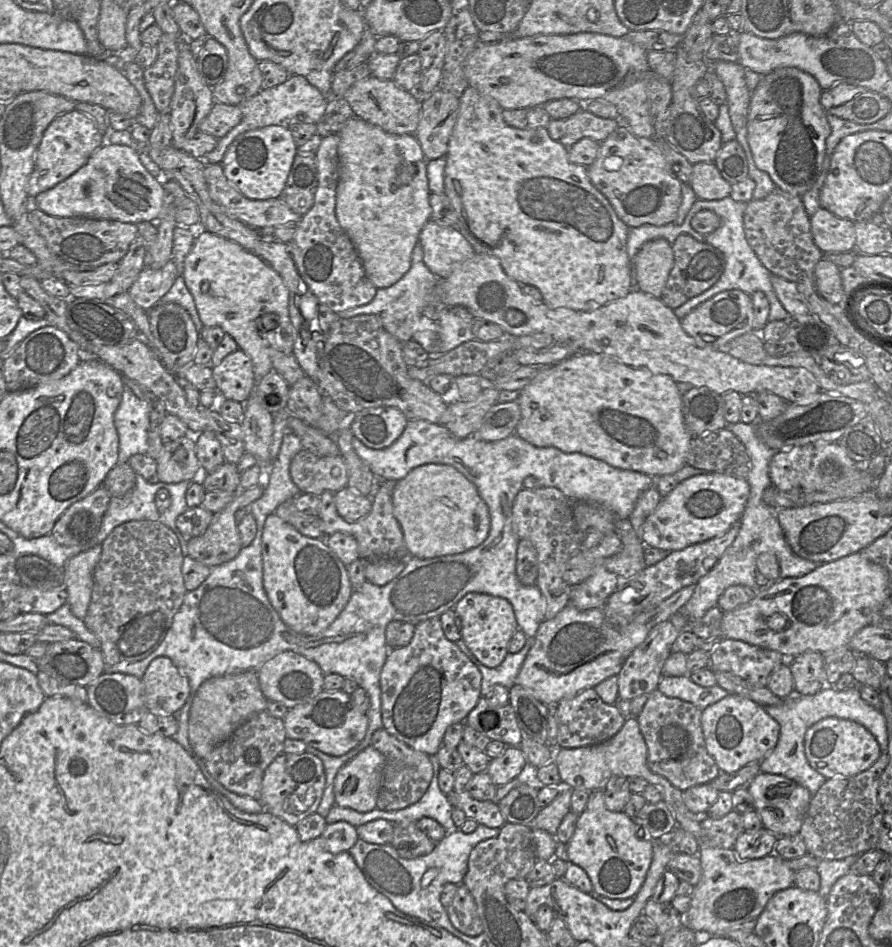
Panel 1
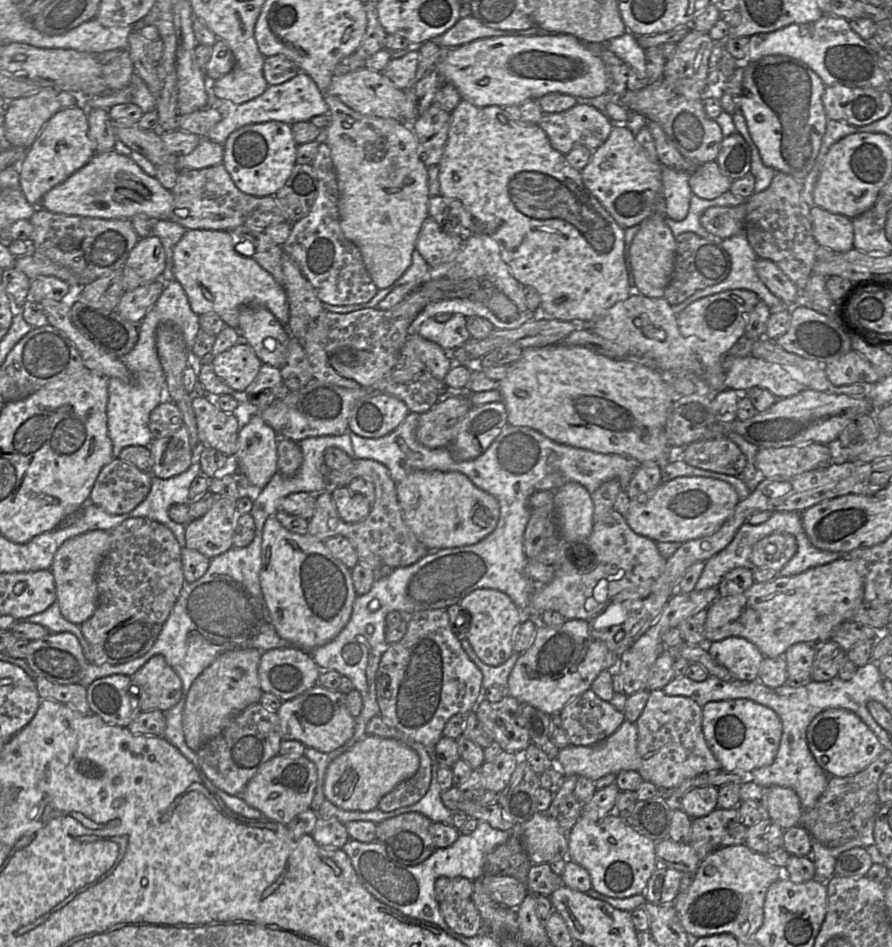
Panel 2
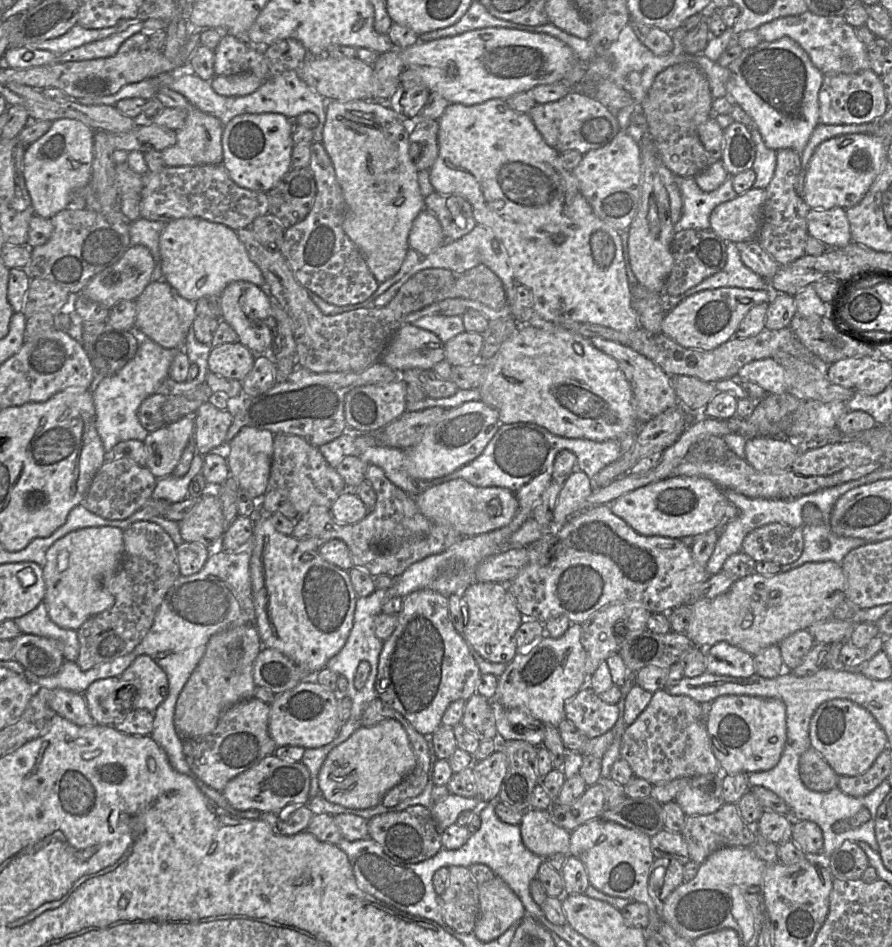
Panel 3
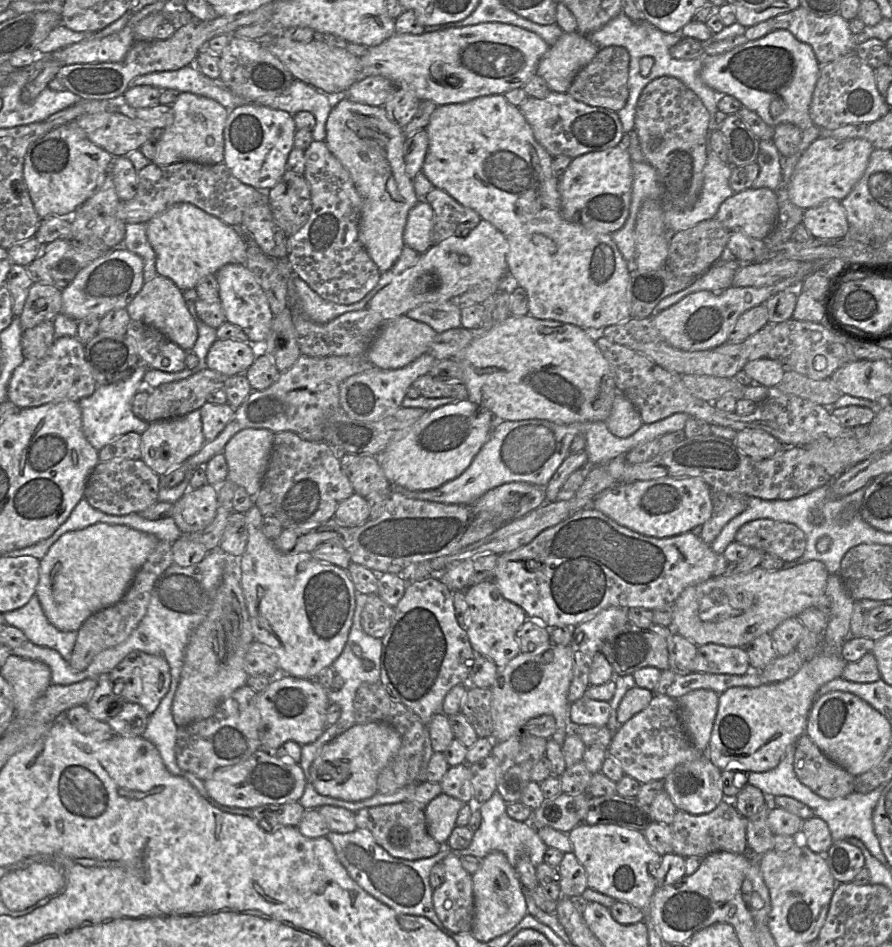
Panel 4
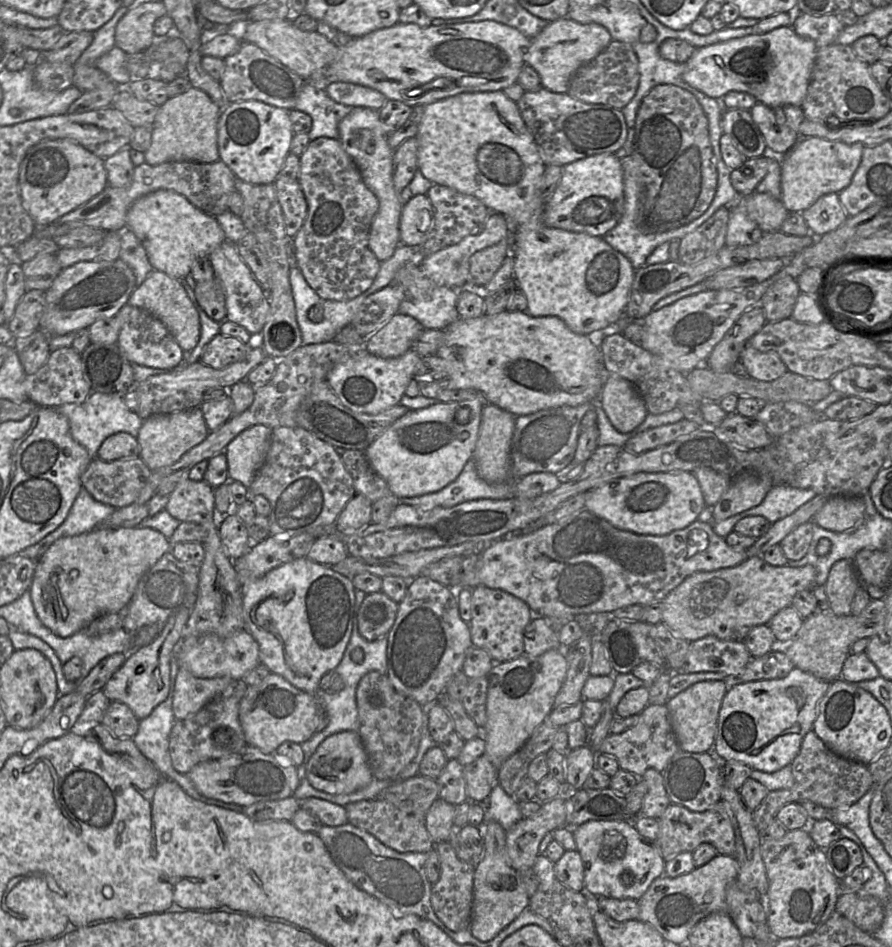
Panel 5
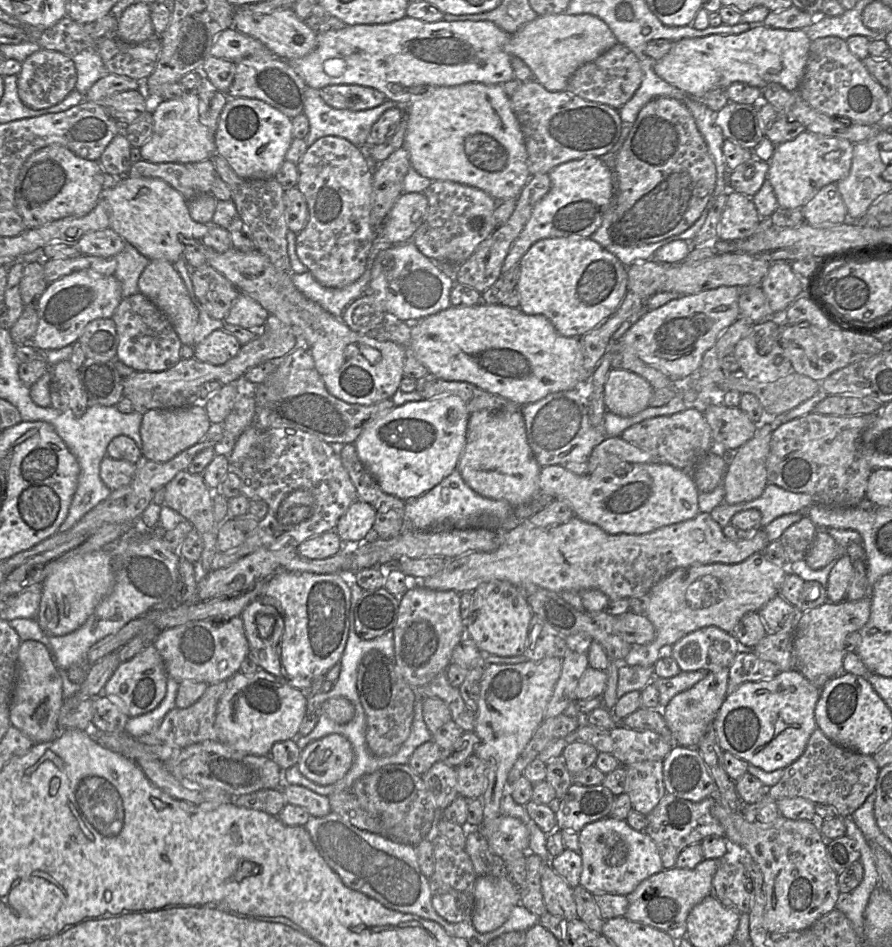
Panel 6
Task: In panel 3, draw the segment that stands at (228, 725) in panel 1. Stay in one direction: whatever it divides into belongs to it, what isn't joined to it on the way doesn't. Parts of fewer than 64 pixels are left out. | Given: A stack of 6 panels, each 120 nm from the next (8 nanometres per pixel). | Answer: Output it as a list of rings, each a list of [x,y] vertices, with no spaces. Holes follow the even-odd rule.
[[[255,625],[232,626],[211,636],[202,659],[192,672],[176,702],[174,726],[182,742],[210,734],[225,710],[240,701],[254,697],[256,685],[253,679],[253,666],[262,647]]]

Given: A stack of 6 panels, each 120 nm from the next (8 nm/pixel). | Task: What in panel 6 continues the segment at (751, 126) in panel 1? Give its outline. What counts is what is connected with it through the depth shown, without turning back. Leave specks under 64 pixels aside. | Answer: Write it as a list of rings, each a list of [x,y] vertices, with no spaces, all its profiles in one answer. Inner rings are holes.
[[[756,27],[740,34],[712,34],[705,37],[682,38],[673,42],[670,51],[654,65],[655,73],[686,93],[702,97],[717,88],[726,89],[734,82],[764,88],[769,83],[778,83],[788,91],[797,91],[805,72],[811,40],[802,29],[777,29]]]

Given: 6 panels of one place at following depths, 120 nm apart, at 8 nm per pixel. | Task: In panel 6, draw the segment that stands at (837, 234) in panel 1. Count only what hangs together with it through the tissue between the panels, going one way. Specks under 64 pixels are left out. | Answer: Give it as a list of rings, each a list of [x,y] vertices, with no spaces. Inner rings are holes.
[[[837,183],[822,187],[801,208],[805,222],[809,224],[841,224],[848,220],[847,208],[837,188]]]

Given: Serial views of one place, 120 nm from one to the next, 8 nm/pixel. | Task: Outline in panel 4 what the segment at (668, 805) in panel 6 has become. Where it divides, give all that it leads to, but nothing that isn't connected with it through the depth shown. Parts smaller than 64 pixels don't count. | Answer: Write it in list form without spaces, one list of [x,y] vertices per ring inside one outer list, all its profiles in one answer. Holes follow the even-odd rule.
[[[724,799],[714,810],[706,814],[691,814],[677,810],[670,829],[673,836],[673,853],[683,857],[705,857],[714,852],[750,854],[747,842],[747,819],[729,799]]]

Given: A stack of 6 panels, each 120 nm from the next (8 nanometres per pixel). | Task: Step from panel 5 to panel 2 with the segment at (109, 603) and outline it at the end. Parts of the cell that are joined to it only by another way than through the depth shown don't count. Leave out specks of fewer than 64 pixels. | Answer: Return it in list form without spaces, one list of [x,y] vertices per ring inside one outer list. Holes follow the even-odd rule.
[[[92,530],[66,540],[56,551],[50,571],[56,587],[56,602],[61,615],[81,626],[94,614],[98,605],[97,570],[111,542],[110,531]]]

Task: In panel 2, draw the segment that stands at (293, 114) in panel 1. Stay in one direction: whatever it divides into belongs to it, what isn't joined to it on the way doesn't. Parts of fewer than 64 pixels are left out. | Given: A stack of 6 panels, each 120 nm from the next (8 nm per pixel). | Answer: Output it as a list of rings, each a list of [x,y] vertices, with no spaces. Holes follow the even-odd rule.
[[[303,71],[282,84],[268,85],[261,95],[241,104],[235,104],[229,100],[216,97],[213,93],[213,82],[205,77],[205,90],[208,95],[207,106],[216,109],[222,118],[208,132],[206,138],[220,145],[224,145],[227,138],[234,131],[246,125],[268,121],[280,121],[293,125],[294,123],[309,121],[315,116],[329,113],[329,108],[316,83]]]

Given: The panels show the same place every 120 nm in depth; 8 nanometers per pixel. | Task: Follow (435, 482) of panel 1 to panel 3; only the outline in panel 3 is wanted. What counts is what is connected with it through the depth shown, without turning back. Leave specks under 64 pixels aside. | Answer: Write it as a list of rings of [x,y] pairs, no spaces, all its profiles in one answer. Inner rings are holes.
[[[462,478],[432,486],[413,497],[426,518],[438,525],[453,528],[464,537],[485,534],[506,526],[519,507],[511,490],[503,487],[477,487]]]

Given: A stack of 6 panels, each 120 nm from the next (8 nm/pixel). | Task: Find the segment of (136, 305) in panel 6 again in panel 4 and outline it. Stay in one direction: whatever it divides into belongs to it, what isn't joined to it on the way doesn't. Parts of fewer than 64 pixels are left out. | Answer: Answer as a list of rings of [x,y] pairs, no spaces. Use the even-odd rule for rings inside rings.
[[[130,319],[126,337],[132,339],[133,348],[147,368],[164,372],[180,372],[186,368],[185,350],[154,327]]]

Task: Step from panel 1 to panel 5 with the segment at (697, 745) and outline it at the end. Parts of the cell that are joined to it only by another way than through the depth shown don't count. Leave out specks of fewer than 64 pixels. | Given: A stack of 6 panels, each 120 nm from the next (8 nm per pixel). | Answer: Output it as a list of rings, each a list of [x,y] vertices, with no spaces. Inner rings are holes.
[[[648,704],[639,714],[638,722],[634,726],[618,734],[610,733],[600,744],[598,753],[614,757],[620,769],[641,778],[650,768],[662,772],[679,750],[666,704]]]

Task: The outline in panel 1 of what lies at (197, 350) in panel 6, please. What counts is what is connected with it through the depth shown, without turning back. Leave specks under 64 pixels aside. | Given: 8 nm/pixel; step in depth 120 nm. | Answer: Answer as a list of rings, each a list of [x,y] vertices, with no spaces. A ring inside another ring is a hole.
[[[240,348],[212,368],[216,391],[225,399],[245,403],[254,388],[251,358]]]

